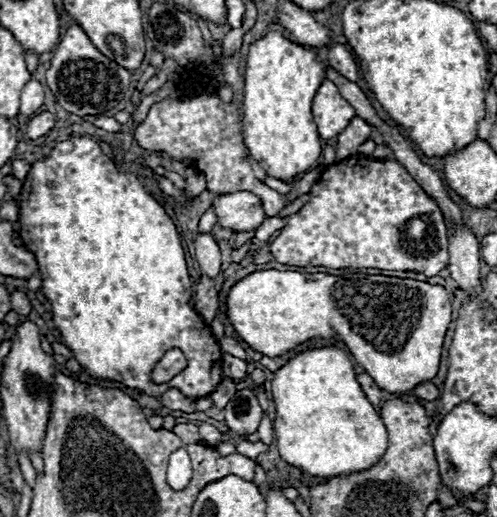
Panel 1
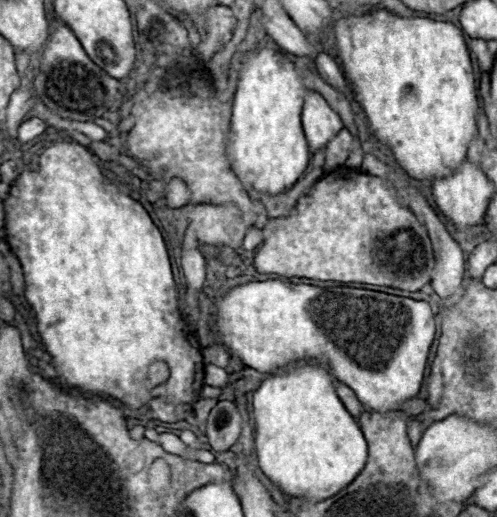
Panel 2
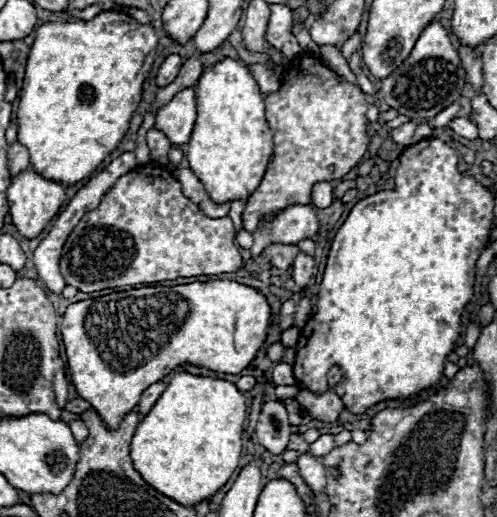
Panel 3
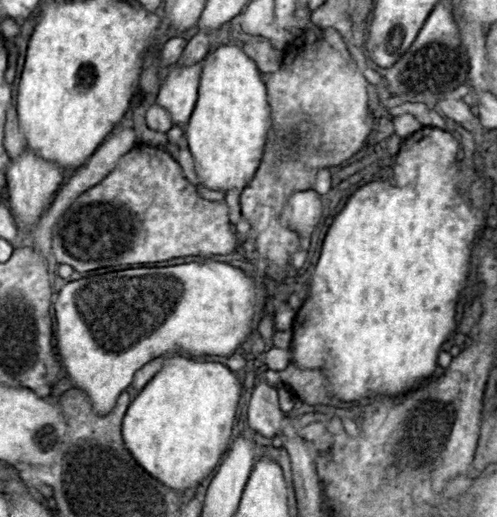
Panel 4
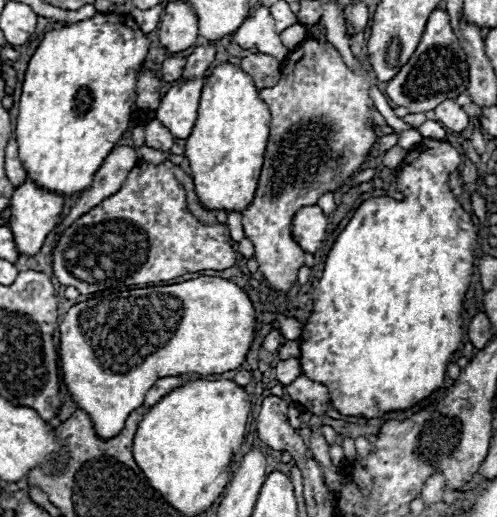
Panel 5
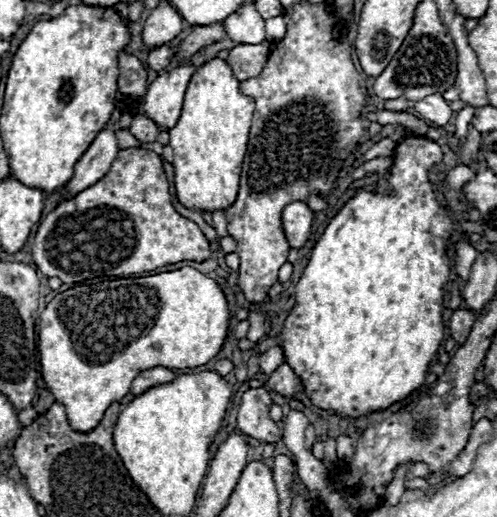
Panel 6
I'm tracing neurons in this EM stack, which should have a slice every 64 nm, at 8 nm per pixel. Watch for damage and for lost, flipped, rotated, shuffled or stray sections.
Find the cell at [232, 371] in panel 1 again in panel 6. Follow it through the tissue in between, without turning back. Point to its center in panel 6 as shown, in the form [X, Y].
[270, 361]

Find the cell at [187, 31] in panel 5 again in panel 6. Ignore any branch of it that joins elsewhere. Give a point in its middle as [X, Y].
[164, 25]

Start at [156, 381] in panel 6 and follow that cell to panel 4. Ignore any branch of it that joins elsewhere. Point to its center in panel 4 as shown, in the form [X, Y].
[146, 373]

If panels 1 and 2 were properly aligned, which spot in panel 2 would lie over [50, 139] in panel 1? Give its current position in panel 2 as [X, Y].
[38, 145]

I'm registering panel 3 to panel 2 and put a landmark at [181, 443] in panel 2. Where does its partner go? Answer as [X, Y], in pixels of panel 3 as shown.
[315, 443]

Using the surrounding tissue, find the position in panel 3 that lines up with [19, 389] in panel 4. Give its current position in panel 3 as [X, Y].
[27, 413]

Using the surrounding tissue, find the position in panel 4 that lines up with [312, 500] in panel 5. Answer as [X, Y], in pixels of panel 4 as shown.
[301, 485]

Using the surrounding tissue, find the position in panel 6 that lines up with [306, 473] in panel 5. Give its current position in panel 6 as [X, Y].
[285, 466]

